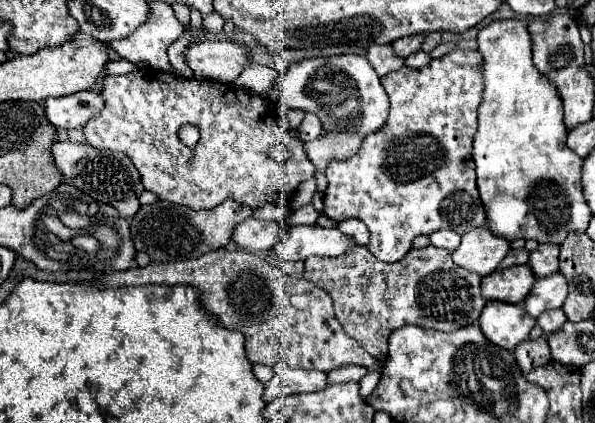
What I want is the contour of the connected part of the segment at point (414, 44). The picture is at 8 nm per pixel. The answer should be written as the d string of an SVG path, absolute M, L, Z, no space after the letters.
M414 35L414 37L404 37L392 43L394 53L398 53L398 57L408 57L410 53L416 53L424 43L424 35Z

